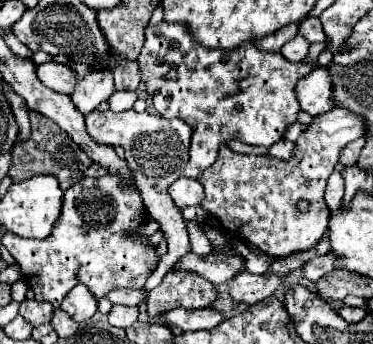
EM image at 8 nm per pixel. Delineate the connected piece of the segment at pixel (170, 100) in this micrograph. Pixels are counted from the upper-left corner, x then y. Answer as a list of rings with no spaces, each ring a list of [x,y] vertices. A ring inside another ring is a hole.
[[[165,20],[157,26],[147,24],[145,46],[137,58],[137,64],[141,66],[141,80],[145,82],[155,110],[166,119],[181,118],[193,128],[189,146],[191,158],[183,172],[187,178],[197,178],[215,162],[219,146],[235,138],[257,146],[271,146],[281,140],[285,128],[297,122],[297,114],[301,112],[295,98],[295,84],[309,70],[313,70],[311,64],[289,62],[279,52],[263,52],[255,46],[255,42],[245,42],[245,46],[237,46],[237,50],[205,50],[205,46],[197,44],[185,26],[169,24]]]

